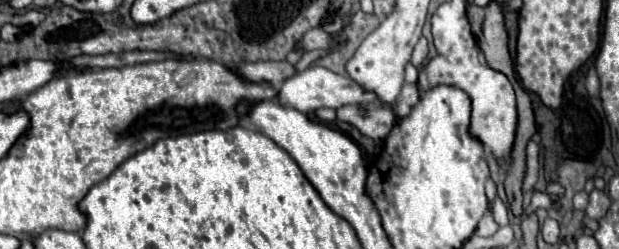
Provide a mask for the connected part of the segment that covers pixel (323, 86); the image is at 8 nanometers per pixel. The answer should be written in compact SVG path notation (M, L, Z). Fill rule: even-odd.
M310 65L308 69L294 73L292 77L288 77L280 85L276 101L284 107L292 107L292 109L298 109L302 113L312 113L320 107L338 109L342 105L374 103L374 97L370 97L370 93L362 93L362 89L358 89L358 85L354 85L354 81L350 81L346 75L336 75L336 73L332 73L332 71L328 71L326 67L320 67L320 65Z

